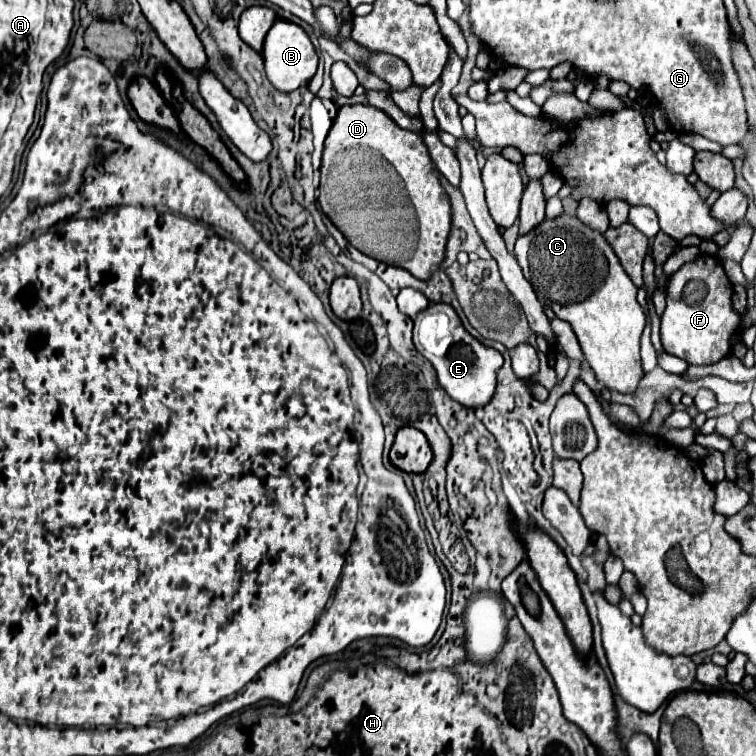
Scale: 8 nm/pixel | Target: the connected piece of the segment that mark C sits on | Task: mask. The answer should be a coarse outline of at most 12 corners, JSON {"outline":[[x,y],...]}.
{"outline":[[562,213],[518,237],[540,303],[632,393],[646,317],[604,235]]}

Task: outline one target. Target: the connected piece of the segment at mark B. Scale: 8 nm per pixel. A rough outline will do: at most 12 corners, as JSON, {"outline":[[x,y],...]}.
{"outline":[[276,19],[262,57],[268,81],[294,91],[318,55],[300,25]]}

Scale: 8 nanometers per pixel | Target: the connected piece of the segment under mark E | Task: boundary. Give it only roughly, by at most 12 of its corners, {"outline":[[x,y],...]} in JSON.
{"outline":[[452,305],[414,319],[414,345],[462,407],[486,407],[500,351],[472,337]]}

